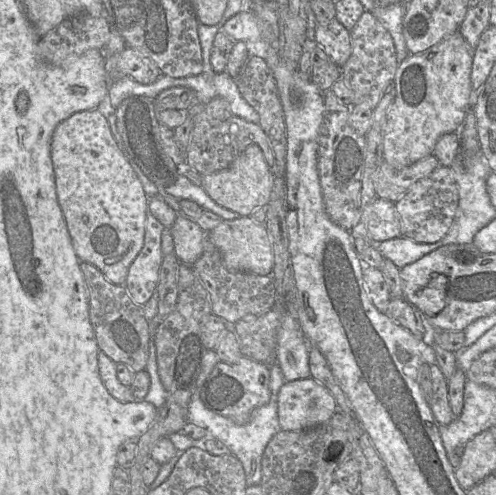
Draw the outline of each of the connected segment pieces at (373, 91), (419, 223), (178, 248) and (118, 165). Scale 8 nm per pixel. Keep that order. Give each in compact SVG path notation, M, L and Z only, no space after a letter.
M364 11L350 33L352 52L341 67L342 78L354 93L353 105L368 103L376 107L399 66L393 38L369 11Z
M440 165L428 176L418 180L396 202L401 234L418 243L435 243L450 230L459 205L459 190L450 166Z
M177 213L169 230L174 241L174 253L179 261L193 265L202 254L205 232L196 221L182 213Z
M104 109L80 111L61 121L50 138L50 155L58 203L76 257L95 266L109 282L124 285L129 267L144 244L149 198L118 146Z

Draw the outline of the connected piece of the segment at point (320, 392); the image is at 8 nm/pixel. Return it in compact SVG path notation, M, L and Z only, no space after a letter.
M311 376L285 382L278 393L281 430L300 431L328 421L338 411L334 396Z

